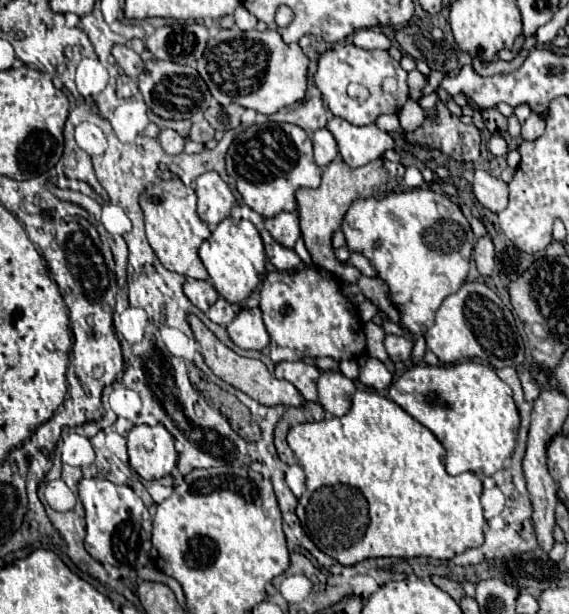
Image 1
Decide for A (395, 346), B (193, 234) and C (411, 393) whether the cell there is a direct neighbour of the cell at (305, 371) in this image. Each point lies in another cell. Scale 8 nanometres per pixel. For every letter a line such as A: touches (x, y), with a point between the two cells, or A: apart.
A: apart
B: apart
C: apart

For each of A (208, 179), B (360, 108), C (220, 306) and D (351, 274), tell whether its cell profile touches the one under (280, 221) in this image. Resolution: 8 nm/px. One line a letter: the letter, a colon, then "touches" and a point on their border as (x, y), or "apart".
A: apart
B: apart
C: apart
D: touches (299, 224)

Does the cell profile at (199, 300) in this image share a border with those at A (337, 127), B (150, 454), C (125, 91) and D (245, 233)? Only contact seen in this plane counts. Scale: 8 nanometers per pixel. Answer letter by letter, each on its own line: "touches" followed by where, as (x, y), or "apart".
A: apart
B: apart
C: apart
D: touches (214, 288)

